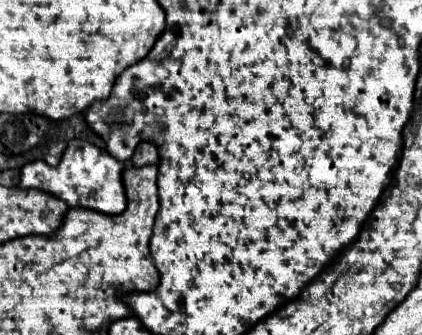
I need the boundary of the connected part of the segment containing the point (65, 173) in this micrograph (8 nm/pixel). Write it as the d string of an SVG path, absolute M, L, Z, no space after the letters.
M72 139L64 151L64 157L58 167L50 167L44 161L26 163L20 173L20 189L40 189L62 199L68 207L94 207L108 215L118 215L126 209L126 195L122 185L122 163L110 157L108 151L102 151L88 141Z

